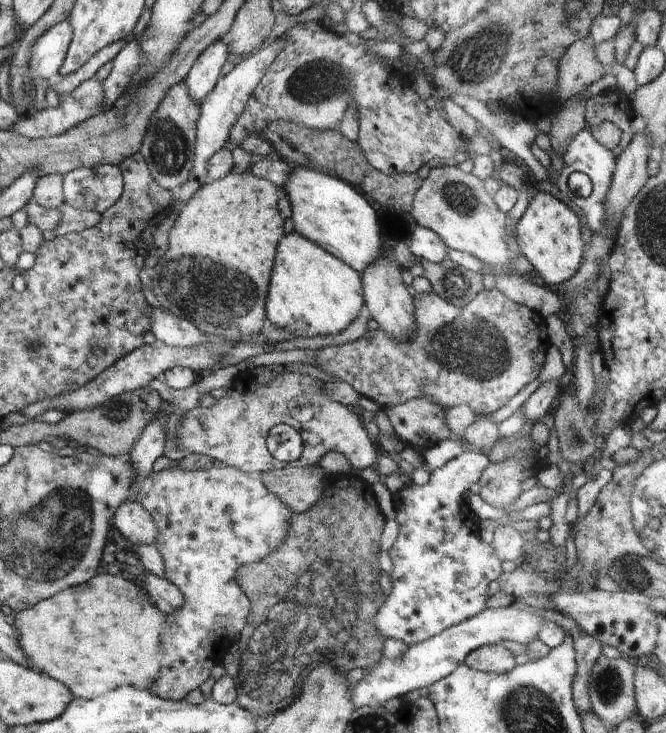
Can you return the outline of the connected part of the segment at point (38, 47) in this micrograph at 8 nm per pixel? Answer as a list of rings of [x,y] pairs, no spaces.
[[[69,21],[59,22],[46,30],[32,46],[30,58],[30,76],[46,78],[51,83],[60,77],[60,68],[64,64],[66,51],[72,42],[73,30]]]

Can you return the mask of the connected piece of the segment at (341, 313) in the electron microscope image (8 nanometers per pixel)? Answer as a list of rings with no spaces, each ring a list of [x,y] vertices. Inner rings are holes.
[[[298,232],[286,233],[277,246],[265,309],[266,318],[293,337],[334,336],[366,309],[361,275]]]

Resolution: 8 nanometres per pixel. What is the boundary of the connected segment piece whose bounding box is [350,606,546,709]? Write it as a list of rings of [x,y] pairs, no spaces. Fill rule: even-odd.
[[[511,606],[484,609],[472,618],[442,630],[434,638],[429,638],[428,642],[412,644],[407,647],[404,654],[399,656],[385,654],[370,672],[364,674],[364,678],[358,684],[352,685],[350,700],[356,709],[360,706],[378,708],[383,706],[388,698],[394,696],[403,698],[410,690],[428,688],[433,682],[452,674],[470,652],[481,646],[497,645],[504,641],[514,641],[528,646],[532,640],[538,639],[538,632],[542,630],[544,622],[546,620],[541,615],[516,610]]]

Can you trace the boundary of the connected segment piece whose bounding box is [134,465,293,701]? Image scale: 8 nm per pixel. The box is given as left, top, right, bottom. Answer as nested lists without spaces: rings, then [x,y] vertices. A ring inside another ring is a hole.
[[[222,466],[221,468],[212,467],[211,469],[199,469],[199,470],[184,470],[184,468],[169,468],[160,472],[151,472],[142,482],[140,486],[136,487],[134,491],[134,500],[138,501],[149,512],[154,524],[156,524],[156,530],[158,530],[158,540],[155,542],[155,546],[158,549],[164,560],[164,578],[168,579],[182,594],[184,598],[184,606],[172,614],[167,614],[162,624],[162,638],[160,638],[160,646],[156,651],[155,658],[160,664],[160,674],[158,674],[158,680],[150,686],[150,691],[160,698],[179,701],[182,700],[187,694],[190,694],[192,690],[200,688],[208,678],[210,678],[210,668],[214,664],[221,664],[223,659],[226,658],[228,653],[233,651],[236,645],[239,635],[243,631],[243,628],[247,624],[247,618],[251,611],[250,599],[242,592],[242,589],[236,584],[234,578],[236,570],[242,565],[252,564],[264,556],[268,556],[270,552],[278,549],[282,546],[282,542],[285,540],[288,528],[290,528],[290,516],[293,512],[290,512],[290,508],[280,500],[273,492],[270,492],[258,475],[251,476],[240,472],[233,466]]]

